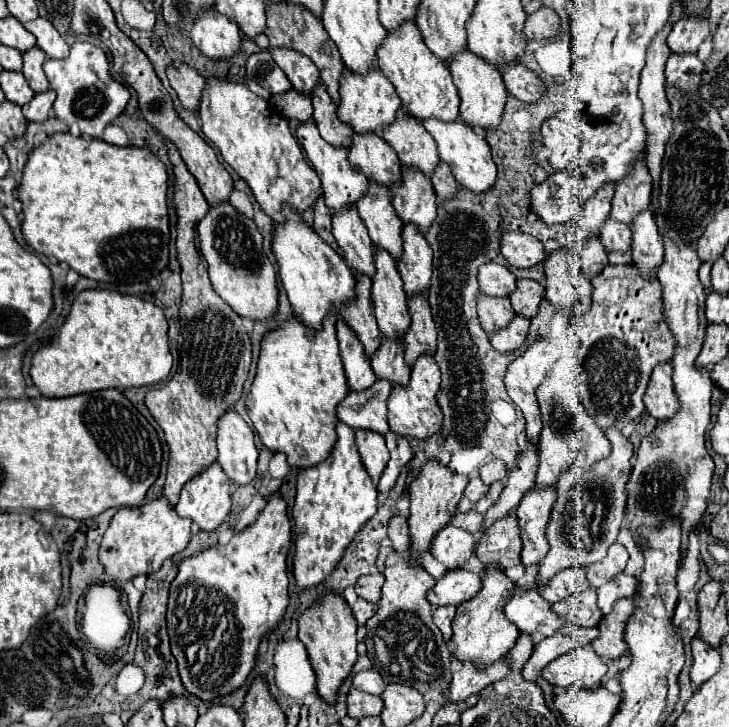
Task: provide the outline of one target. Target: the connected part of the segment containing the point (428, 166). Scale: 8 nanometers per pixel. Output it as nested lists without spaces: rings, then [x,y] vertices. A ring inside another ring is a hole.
[[[400,110],[392,126],[390,124],[384,126],[382,136],[396,150],[404,166],[416,166],[426,176],[432,174],[440,158],[438,158],[436,142],[422,126],[422,120],[412,118],[410,114],[402,114]]]

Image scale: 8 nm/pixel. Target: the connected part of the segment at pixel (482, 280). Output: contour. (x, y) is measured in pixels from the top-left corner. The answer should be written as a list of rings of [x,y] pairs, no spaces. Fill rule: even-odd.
[[[488,262],[480,266],[478,272],[480,292],[488,296],[508,296],[516,288],[516,276],[496,262]]]

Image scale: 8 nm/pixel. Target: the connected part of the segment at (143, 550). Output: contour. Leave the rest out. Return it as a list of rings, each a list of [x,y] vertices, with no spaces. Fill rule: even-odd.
[[[156,498],[134,508],[120,508],[114,514],[100,546],[100,562],[104,564],[106,574],[122,582],[138,574],[156,572],[166,558],[172,558],[188,546],[190,524],[192,520],[178,516],[174,506],[170,506],[166,498]]]

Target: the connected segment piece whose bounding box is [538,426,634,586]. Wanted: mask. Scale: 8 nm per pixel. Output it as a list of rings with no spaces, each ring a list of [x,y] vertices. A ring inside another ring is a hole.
[[[610,426],[604,434],[612,444],[612,452],[608,458],[598,460],[590,470],[580,470],[576,464],[572,464],[558,478],[556,484],[558,500],[552,506],[546,528],[550,550],[540,562],[538,586],[544,586],[548,578],[552,578],[564,568],[598,562],[600,558],[604,558],[610,544],[616,542],[618,528],[626,508],[626,482],[632,472],[630,458],[634,456],[634,450],[632,442],[626,436],[622,436],[618,428]]]

